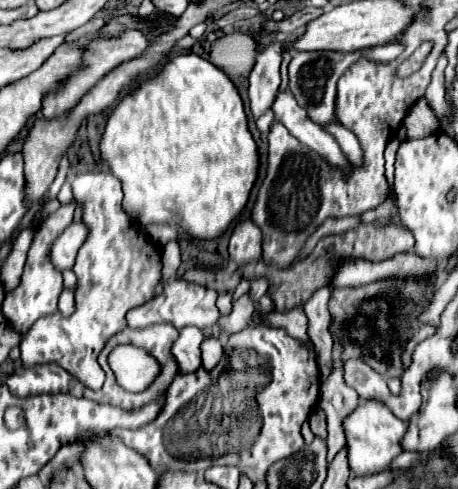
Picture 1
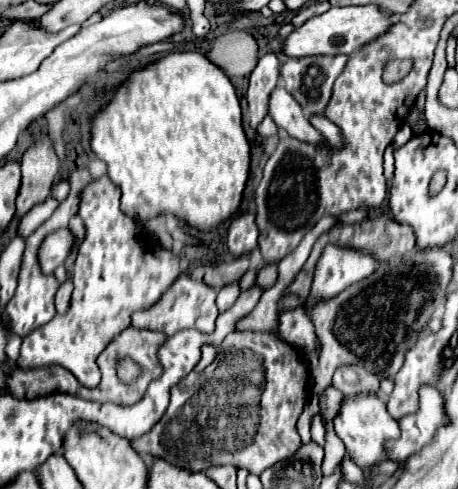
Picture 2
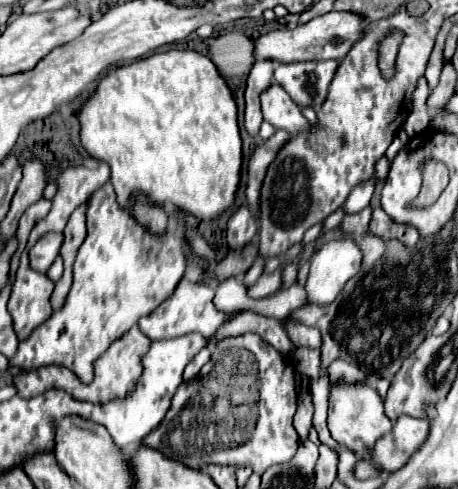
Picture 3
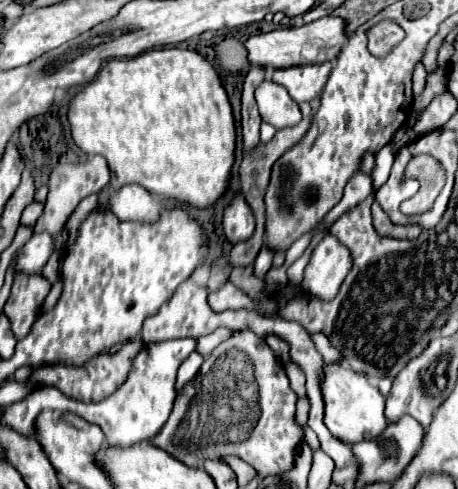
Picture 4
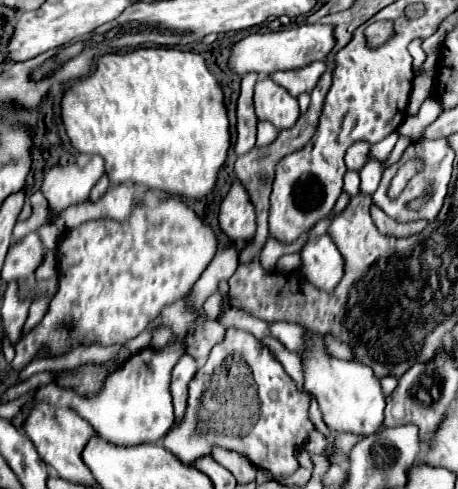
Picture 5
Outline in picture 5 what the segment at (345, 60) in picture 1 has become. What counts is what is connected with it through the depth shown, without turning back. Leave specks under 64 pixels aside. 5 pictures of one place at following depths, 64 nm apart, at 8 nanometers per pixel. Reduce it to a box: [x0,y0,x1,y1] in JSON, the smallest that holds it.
[272,62,326,98]

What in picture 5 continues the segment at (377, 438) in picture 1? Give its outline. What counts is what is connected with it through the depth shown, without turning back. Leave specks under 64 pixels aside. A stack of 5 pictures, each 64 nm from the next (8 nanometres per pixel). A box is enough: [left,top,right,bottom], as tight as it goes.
[302,334,386,436]

